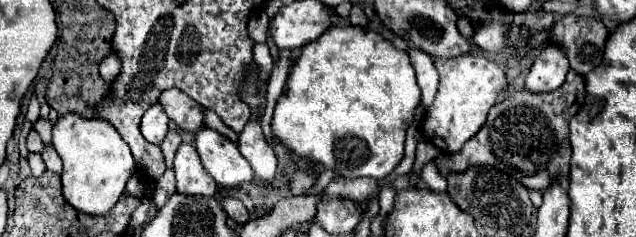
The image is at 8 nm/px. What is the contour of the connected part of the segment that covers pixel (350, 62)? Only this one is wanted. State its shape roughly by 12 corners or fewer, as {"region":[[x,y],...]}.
{"region":[[364,27],[300,49],[272,129],[346,179],[392,173],[420,93]]}

